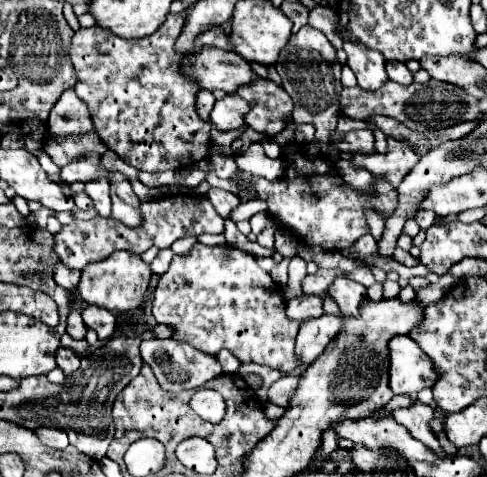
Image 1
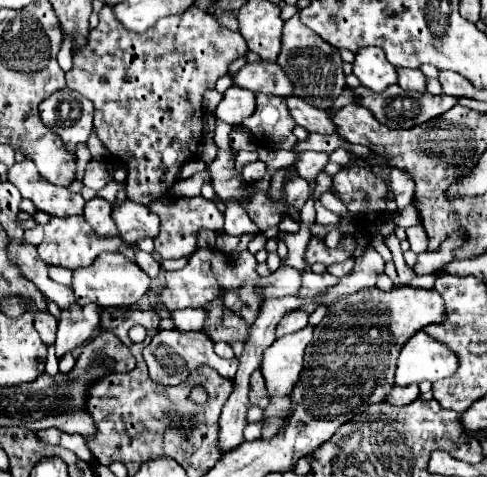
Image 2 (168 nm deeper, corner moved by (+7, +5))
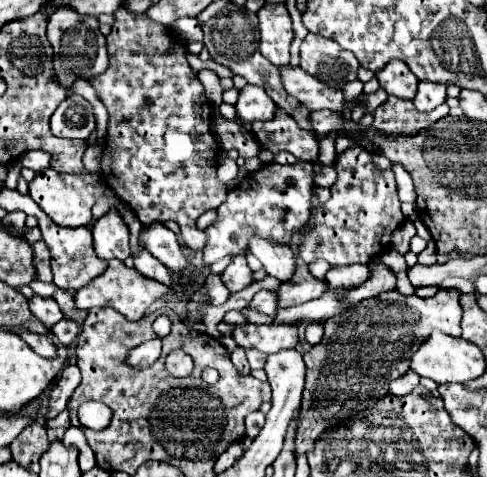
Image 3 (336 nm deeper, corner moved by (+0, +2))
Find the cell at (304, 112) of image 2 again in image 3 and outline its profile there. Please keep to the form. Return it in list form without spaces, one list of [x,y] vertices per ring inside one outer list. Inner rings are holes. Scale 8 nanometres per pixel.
[[[228,4],[224,6],[214,18],[210,18],[208,22],[202,24],[204,30],[204,46],[208,48],[210,56],[218,62],[228,66],[230,70],[234,70],[234,74],[244,76],[250,84],[262,86],[266,90],[266,94],[280,106],[284,108],[288,114],[292,114],[296,108],[300,108],[300,102],[292,96],[288,96],[284,92],[284,88],[280,88],[280,78],[276,76],[276,66],[268,64],[268,60],[264,60],[264,56],[260,54],[260,50],[256,48],[256,40],[260,40],[260,34],[256,32],[256,14],[246,10],[244,6],[236,6],[236,4]]]

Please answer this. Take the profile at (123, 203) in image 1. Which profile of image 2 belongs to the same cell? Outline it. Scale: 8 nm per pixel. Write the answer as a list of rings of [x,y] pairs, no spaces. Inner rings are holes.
[[[125,201],[113,207],[113,219],[125,243],[133,245],[141,239],[153,239],[159,233],[159,217],[145,205],[135,201]]]

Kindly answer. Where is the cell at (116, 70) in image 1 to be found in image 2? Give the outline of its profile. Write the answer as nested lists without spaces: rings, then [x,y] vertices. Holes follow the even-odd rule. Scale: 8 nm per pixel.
[[[105,5],[101,11],[99,11],[99,25],[95,29],[91,29],[91,35],[89,35],[89,43],[73,53],[73,69],[69,73],[65,73],[67,77],[67,87],[81,93],[83,97],[91,99],[93,105],[95,105],[95,129],[97,129],[97,135],[101,139],[101,143],[105,145],[105,149],[109,151],[109,155],[123,163],[125,165],[125,171],[127,171],[127,199],[131,201],[137,201],[141,205],[151,205],[153,201],[177,201],[175,195],[169,193],[169,187],[175,185],[179,179],[181,179],[181,167],[183,163],[195,159],[197,155],[197,145],[201,143],[203,139],[203,93],[207,89],[215,89],[215,81],[223,75],[227,75],[227,67],[243,57],[247,53],[247,45],[245,45],[245,39],[241,37],[241,33],[233,33],[233,31],[227,31],[227,29],[221,29],[215,15],[207,13],[207,11],[201,11],[197,7],[193,9],[187,9],[181,17],[165,17],[161,21],[157,21],[157,25],[153,25],[153,29],[147,29],[145,33],[129,33],[129,29],[125,29],[115,17],[113,17],[113,9],[109,5]]]

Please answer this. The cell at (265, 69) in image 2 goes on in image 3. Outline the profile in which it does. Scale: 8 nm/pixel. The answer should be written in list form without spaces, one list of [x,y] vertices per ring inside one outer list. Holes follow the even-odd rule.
[[[290,64],[278,66],[280,80],[284,90],[300,100],[308,110],[322,110],[330,108],[334,112],[344,112],[344,96],[340,88],[328,88],[320,84],[314,76],[308,76],[302,68],[294,68]]]

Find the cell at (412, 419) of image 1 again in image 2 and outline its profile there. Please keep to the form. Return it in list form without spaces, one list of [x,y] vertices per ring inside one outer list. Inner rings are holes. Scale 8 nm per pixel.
[[[417,383],[407,385],[407,387],[393,385],[393,389],[391,389],[387,401],[389,401],[391,405],[401,407],[401,405],[409,405],[409,403],[413,403],[417,397],[419,397],[419,387],[417,387]]]

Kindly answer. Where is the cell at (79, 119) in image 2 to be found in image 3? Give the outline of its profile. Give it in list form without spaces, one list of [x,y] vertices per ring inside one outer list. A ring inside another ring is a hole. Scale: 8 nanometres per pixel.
[[[68,96],[50,118],[52,134],[58,138],[86,140],[94,132],[92,104],[82,96]]]

